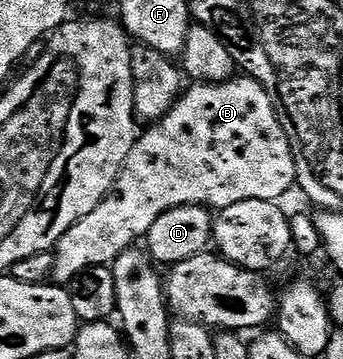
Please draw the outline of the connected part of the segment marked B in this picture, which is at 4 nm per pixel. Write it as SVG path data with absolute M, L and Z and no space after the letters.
M234 75L227 81L219 83L193 83L188 86L178 96L177 101L167 111L161 121L156 121L155 124L148 126L138 136L137 142L131 147L131 151L127 155L127 159L123 163L123 167L117 176L117 182L113 184L113 189L104 199L97 204L95 211L91 211L87 215L83 215L83 219L79 219L64 235L57 240L57 244L53 249L53 276L52 280L56 284L65 287L70 281L75 280L83 271L87 271L91 267L99 267L100 265L112 266L114 259L123 251L132 248L140 239L148 234L149 228L155 223L155 219L159 219L159 215L163 215L163 211L171 211L180 205L203 205L210 211L220 211L231 207L235 203L243 203L247 199L259 199L260 201L280 202L281 196L288 191L289 188L294 188L297 185L297 168L295 167L295 159L291 151L291 143L287 139L287 135L283 131L283 127L277 118L277 109L273 105L271 95L267 95L267 91L253 77L244 75Z

